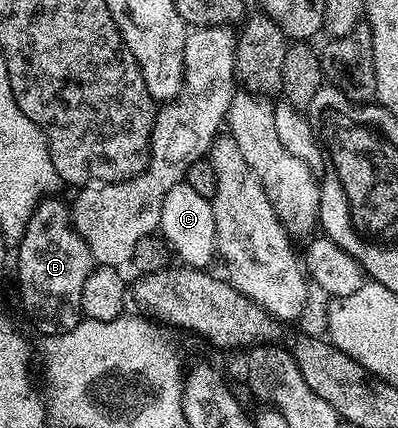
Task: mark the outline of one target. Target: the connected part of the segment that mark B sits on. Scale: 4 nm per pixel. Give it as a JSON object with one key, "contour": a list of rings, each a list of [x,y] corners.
{"contour":[[[53,198],[42,199],[41,203],[37,205],[37,208],[31,214],[31,218],[27,222],[25,227],[25,234],[21,237],[17,248],[17,288],[21,291],[21,304],[25,307],[25,312],[29,315],[29,320],[42,332],[42,337],[52,338],[55,336],[61,336],[65,332],[75,330],[75,326],[80,324],[83,317],[81,314],[81,299],[83,298],[83,282],[87,282],[87,278],[93,272],[95,267],[95,261],[93,258],[93,249],[87,246],[87,242],[81,236],[81,233],[77,231],[73,223],[73,214],[68,203],[64,204],[61,200],[49,200]]]}

